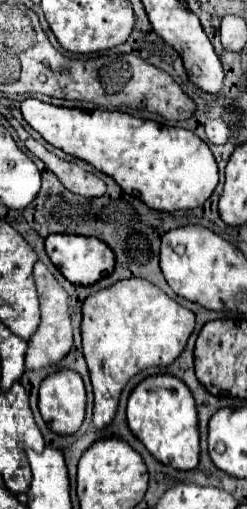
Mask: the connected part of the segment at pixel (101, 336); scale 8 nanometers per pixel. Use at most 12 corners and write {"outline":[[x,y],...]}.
{"outline":[[143,278],[83,302],[95,430],[183,352],[195,314]]}

